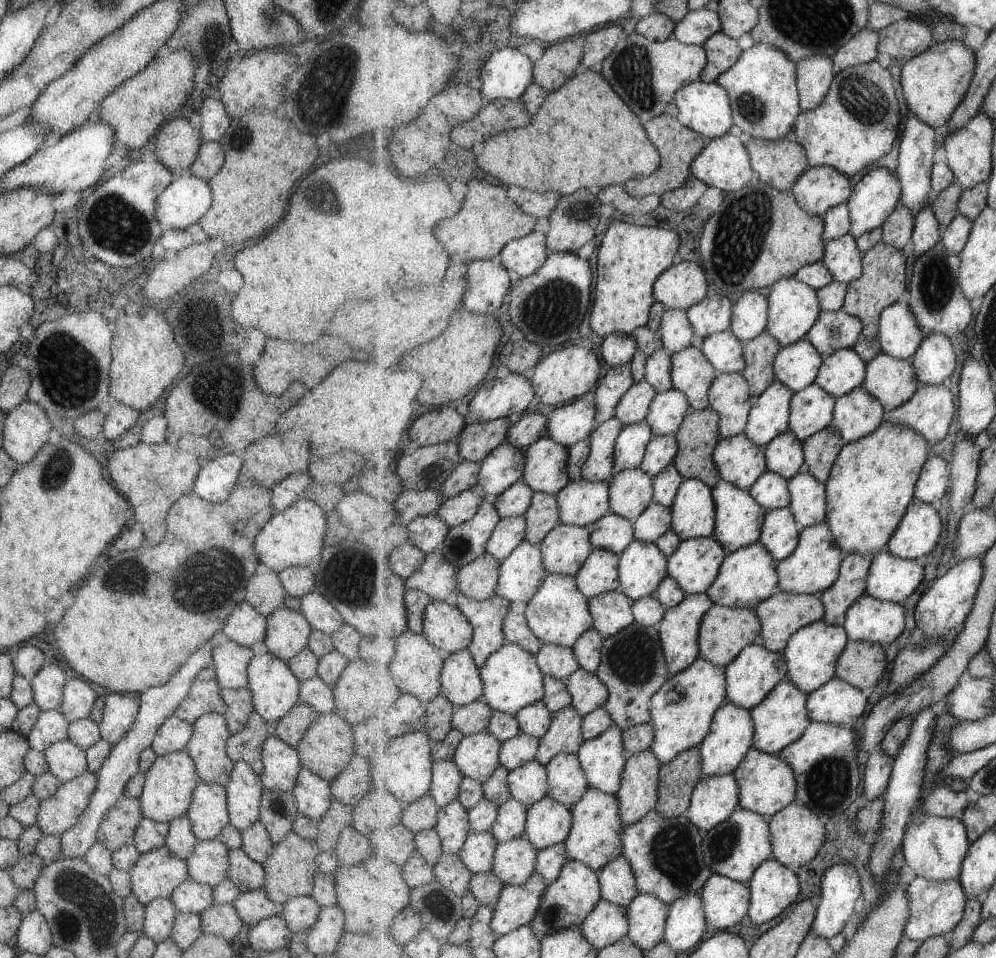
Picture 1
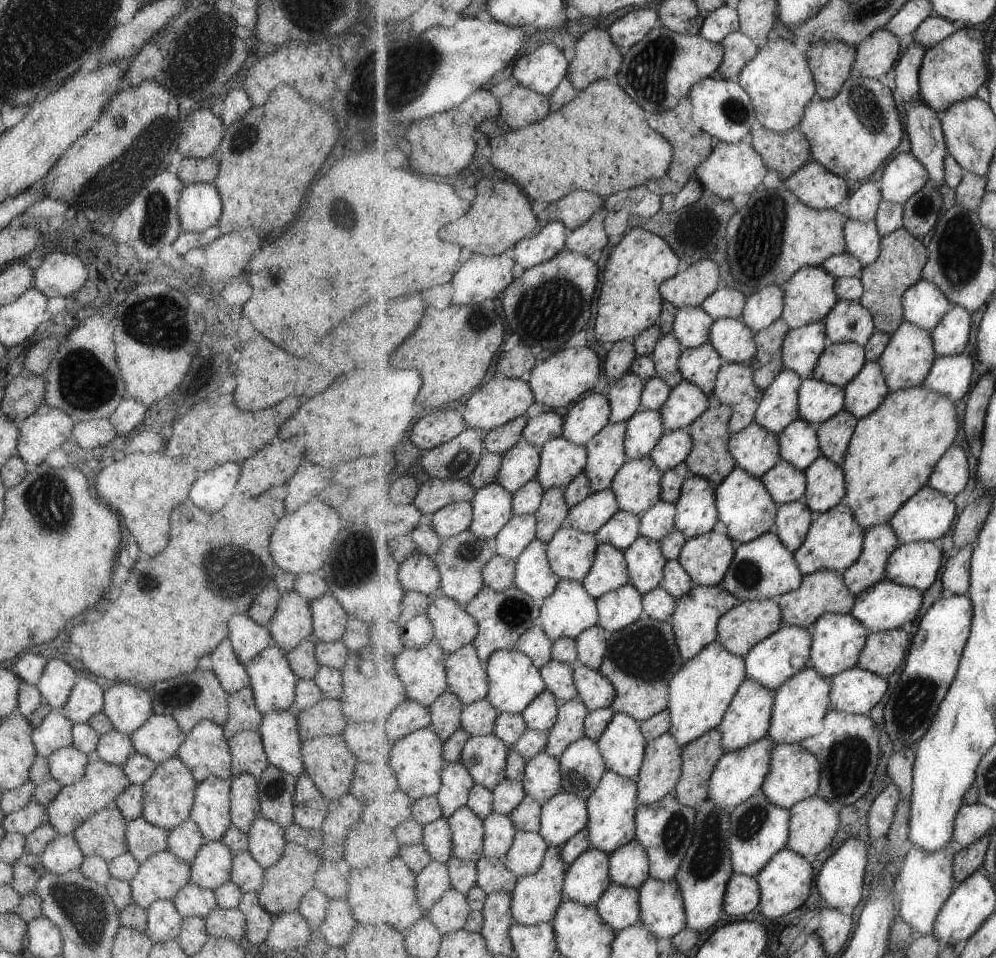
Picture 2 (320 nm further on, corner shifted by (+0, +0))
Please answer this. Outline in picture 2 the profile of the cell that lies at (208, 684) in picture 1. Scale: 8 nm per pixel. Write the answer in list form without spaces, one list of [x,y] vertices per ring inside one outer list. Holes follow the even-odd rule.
[[[199,666],[172,679],[154,682],[149,688],[153,689],[152,714],[170,716],[185,734],[200,720],[207,719],[220,727],[227,720],[228,694],[221,688],[214,674]]]

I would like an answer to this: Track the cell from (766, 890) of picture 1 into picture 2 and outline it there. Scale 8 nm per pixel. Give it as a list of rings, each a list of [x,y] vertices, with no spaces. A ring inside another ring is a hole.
[[[787,848],[772,858],[772,861],[759,873],[757,880],[760,882],[760,912],[768,918],[779,918],[797,910],[807,902],[815,880],[815,868],[805,860],[804,856]]]

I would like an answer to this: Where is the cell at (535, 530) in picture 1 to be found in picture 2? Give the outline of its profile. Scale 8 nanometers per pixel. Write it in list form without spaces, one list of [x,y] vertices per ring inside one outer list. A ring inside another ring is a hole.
[[[557,487],[546,490],[544,501],[534,514],[538,520],[538,538],[543,542],[550,543],[569,513],[565,490]]]

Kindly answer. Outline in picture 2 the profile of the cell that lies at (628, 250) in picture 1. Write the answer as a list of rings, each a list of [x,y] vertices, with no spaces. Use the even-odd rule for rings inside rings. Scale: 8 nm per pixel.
[[[645,228],[631,229],[608,257],[598,295],[594,338],[604,346],[611,346],[619,341],[634,340],[657,325],[665,301],[660,286],[677,276],[679,262],[673,247],[660,235]]]

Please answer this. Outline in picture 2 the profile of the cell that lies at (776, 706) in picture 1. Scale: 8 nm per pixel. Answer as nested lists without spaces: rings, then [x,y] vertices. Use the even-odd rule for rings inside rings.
[[[813,666],[792,676],[776,690],[768,736],[777,743],[802,744],[806,738],[818,735],[824,729],[824,718],[831,710],[831,693],[832,682]]]

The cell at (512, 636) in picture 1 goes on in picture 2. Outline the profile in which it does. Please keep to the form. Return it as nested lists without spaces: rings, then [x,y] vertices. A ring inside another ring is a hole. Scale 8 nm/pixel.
[[[535,625],[521,636],[515,650],[530,656],[533,659],[535,666],[541,668],[553,659],[553,645],[554,640],[544,631],[543,626]]]

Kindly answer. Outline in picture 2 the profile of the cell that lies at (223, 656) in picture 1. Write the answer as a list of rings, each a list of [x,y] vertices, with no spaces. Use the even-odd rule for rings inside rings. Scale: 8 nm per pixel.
[[[227,637],[223,638],[209,653],[209,658],[213,666],[211,670],[227,694],[250,683],[244,666],[237,660]]]

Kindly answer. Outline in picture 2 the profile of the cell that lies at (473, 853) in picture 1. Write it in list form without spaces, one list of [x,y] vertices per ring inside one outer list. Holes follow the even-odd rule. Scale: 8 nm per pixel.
[[[491,813],[484,820],[484,856],[505,860],[519,832],[511,815]]]

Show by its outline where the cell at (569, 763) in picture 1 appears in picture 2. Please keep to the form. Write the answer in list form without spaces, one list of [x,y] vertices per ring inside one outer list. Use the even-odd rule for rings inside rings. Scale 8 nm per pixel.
[[[587,736],[574,742],[560,756],[563,791],[588,799],[597,790],[608,766],[596,739]]]

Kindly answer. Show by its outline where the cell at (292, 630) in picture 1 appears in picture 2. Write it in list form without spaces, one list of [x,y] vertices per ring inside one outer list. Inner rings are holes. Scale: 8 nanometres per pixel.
[[[293,589],[281,594],[275,612],[265,627],[269,631],[272,644],[285,653],[294,649],[312,634],[308,602]]]

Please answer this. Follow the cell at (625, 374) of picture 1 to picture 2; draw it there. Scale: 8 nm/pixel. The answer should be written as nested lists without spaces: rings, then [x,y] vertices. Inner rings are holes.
[[[627,373],[621,380],[611,383],[608,399],[612,403],[611,423],[627,422],[642,409],[642,394],[646,388],[644,379]]]

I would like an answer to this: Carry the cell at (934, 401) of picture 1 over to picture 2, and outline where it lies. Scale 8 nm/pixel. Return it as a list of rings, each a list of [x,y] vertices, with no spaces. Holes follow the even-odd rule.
[[[969,353],[940,356],[933,363],[924,385],[947,398],[955,404],[971,392],[975,376],[975,360]]]

